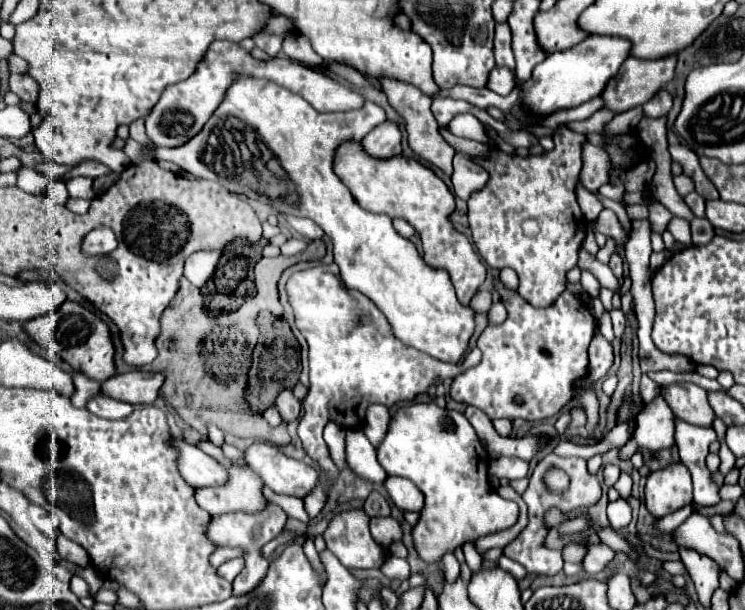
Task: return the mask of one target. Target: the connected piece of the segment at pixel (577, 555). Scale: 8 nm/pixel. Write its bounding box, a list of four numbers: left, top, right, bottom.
[562,543,586,563]

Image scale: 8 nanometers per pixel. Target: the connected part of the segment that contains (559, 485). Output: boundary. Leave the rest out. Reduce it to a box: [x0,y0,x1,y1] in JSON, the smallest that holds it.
[544,469,569,493]

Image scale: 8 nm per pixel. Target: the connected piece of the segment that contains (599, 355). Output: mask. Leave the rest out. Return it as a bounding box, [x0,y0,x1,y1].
[588,331,612,383]

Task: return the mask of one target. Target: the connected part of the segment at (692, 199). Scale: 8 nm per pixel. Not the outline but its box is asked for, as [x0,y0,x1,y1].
[684,191,705,217]

